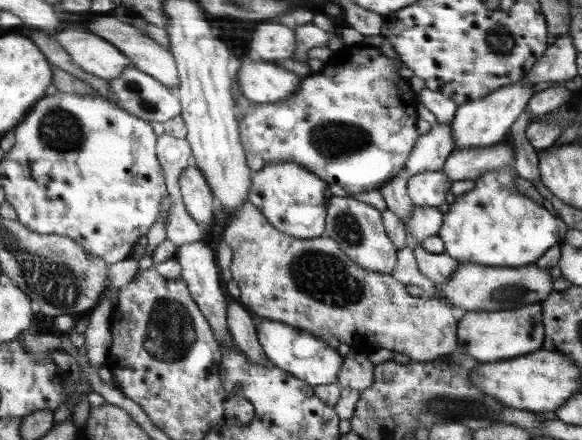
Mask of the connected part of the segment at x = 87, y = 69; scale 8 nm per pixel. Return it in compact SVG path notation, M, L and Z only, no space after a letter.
M72 26L64 29L56 40L70 52L74 66L86 75L95 75L106 82L120 78L124 70L133 66L132 60L115 44L95 35L87 28Z

